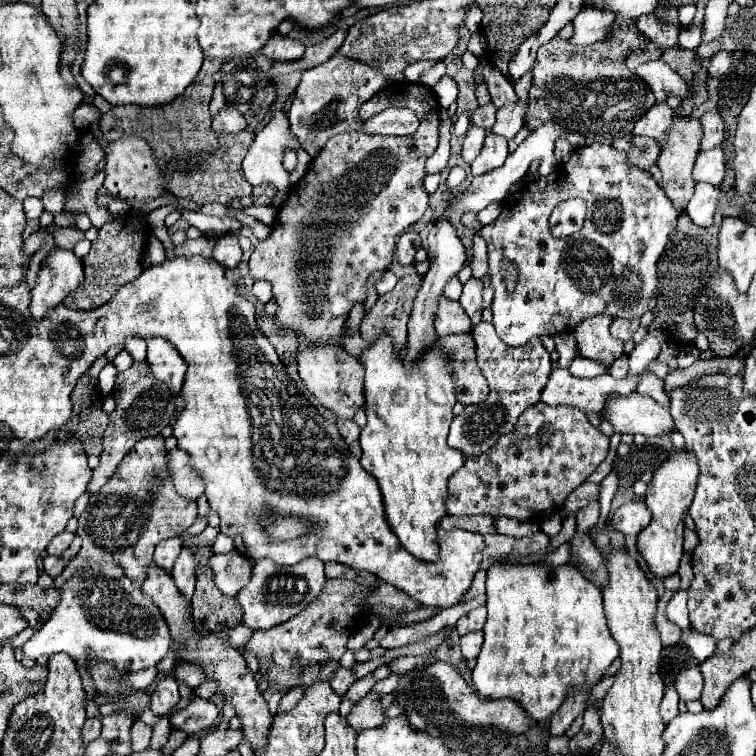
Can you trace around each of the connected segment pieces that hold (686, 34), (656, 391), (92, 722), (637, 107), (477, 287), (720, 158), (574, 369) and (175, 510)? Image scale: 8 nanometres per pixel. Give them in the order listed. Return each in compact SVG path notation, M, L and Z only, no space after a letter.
M683 27L681 33L679 33L679 45L683 49L697 49L701 43L701 29L699 27Z
M653 373L643 375L643 379L641 379L639 385L637 385L637 391L639 391L639 393L647 393L647 395L653 397L659 405L669 407L669 397L667 397L667 393L665 393L665 389L663 389L663 381L661 381L659 377L655 377Z
M99 717L87 719L85 725L83 725L83 739L93 741L93 739L99 737L99 733L101 733L101 719Z
M617 15L607 37L593 45L587 45L587 47L571 45L569 39L561 39L561 37L553 37L545 45L541 45L531 69L533 87L529 89L529 111L525 113L527 127L537 129L543 121L555 121L571 133L581 133L583 137L593 137L595 141L607 143L607 145L613 139L629 137L635 121L655 103L655 95L651 93L647 83L631 75L631 71L625 67L625 59L629 51L643 47L647 41L649 39L637 29L635 19L629 19L629 17L623 19L621 15Z
M471 277L465 285L463 285L463 293L461 293L461 307L465 309L465 313L469 315L471 323L477 325L481 321L481 313L483 313L483 299L481 299L481 289L483 289L483 281Z
M713 147L709 151L701 151L697 155L695 161L695 169L693 169L693 179L711 183L711 185L719 185L725 177L725 155L721 147Z
M577 355L569 365L569 373L575 377L597 377L607 371L609 371L609 367L601 367L599 363L593 363L581 355Z
M157 435L141 439L125 455L109 483L97 493L97 497L91 495L85 511L79 517L77 535L83 539L81 551L63 569L63 573L53 579L53 587L61 589L63 583L71 577L73 569L85 563L117 563L139 587L145 579L147 565L153 559L155 545L163 539L177 537L187 531L193 525L195 517L197 501L183 499L183 495L175 491L163 437Z

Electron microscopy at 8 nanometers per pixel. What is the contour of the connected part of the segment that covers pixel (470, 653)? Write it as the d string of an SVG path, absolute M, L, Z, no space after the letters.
M481 631L463 635L463 637L461 637L463 657L465 657L465 659L475 659L475 657L479 655L479 651L481 651L481 645L483 645L483 633L481 633Z

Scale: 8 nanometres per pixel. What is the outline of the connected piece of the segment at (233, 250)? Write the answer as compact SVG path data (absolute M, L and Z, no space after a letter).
M233 235L219 237L217 247L213 251L213 259L219 265L223 265L225 269L235 269L241 263L241 259L243 259L243 251L241 251L237 239Z

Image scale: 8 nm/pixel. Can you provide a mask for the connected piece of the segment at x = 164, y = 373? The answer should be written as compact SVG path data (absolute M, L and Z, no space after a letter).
M149 337L147 339L147 361L151 373L161 379L161 383L169 385L175 395L183 387L183 377L187 371L187 363L175 351L173 343L167 343L163 337Z

